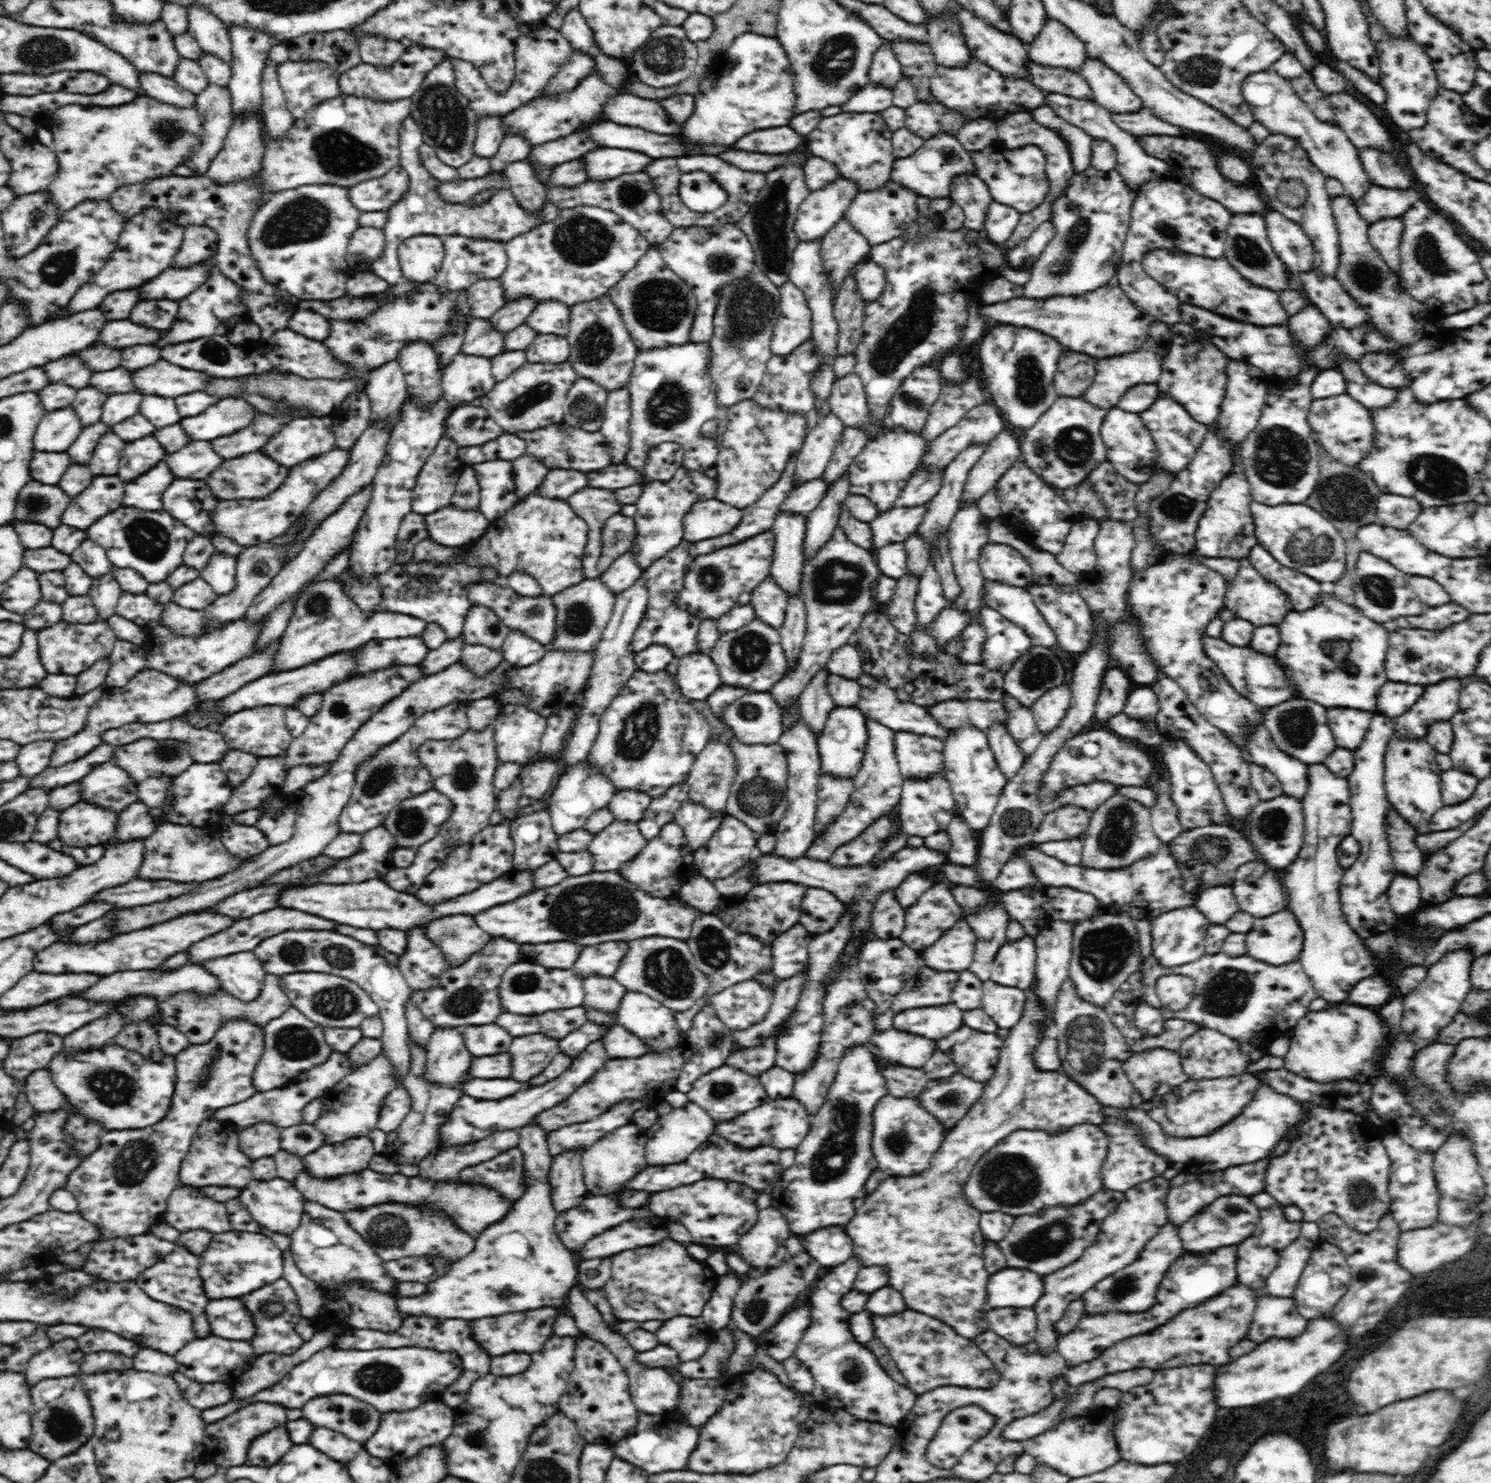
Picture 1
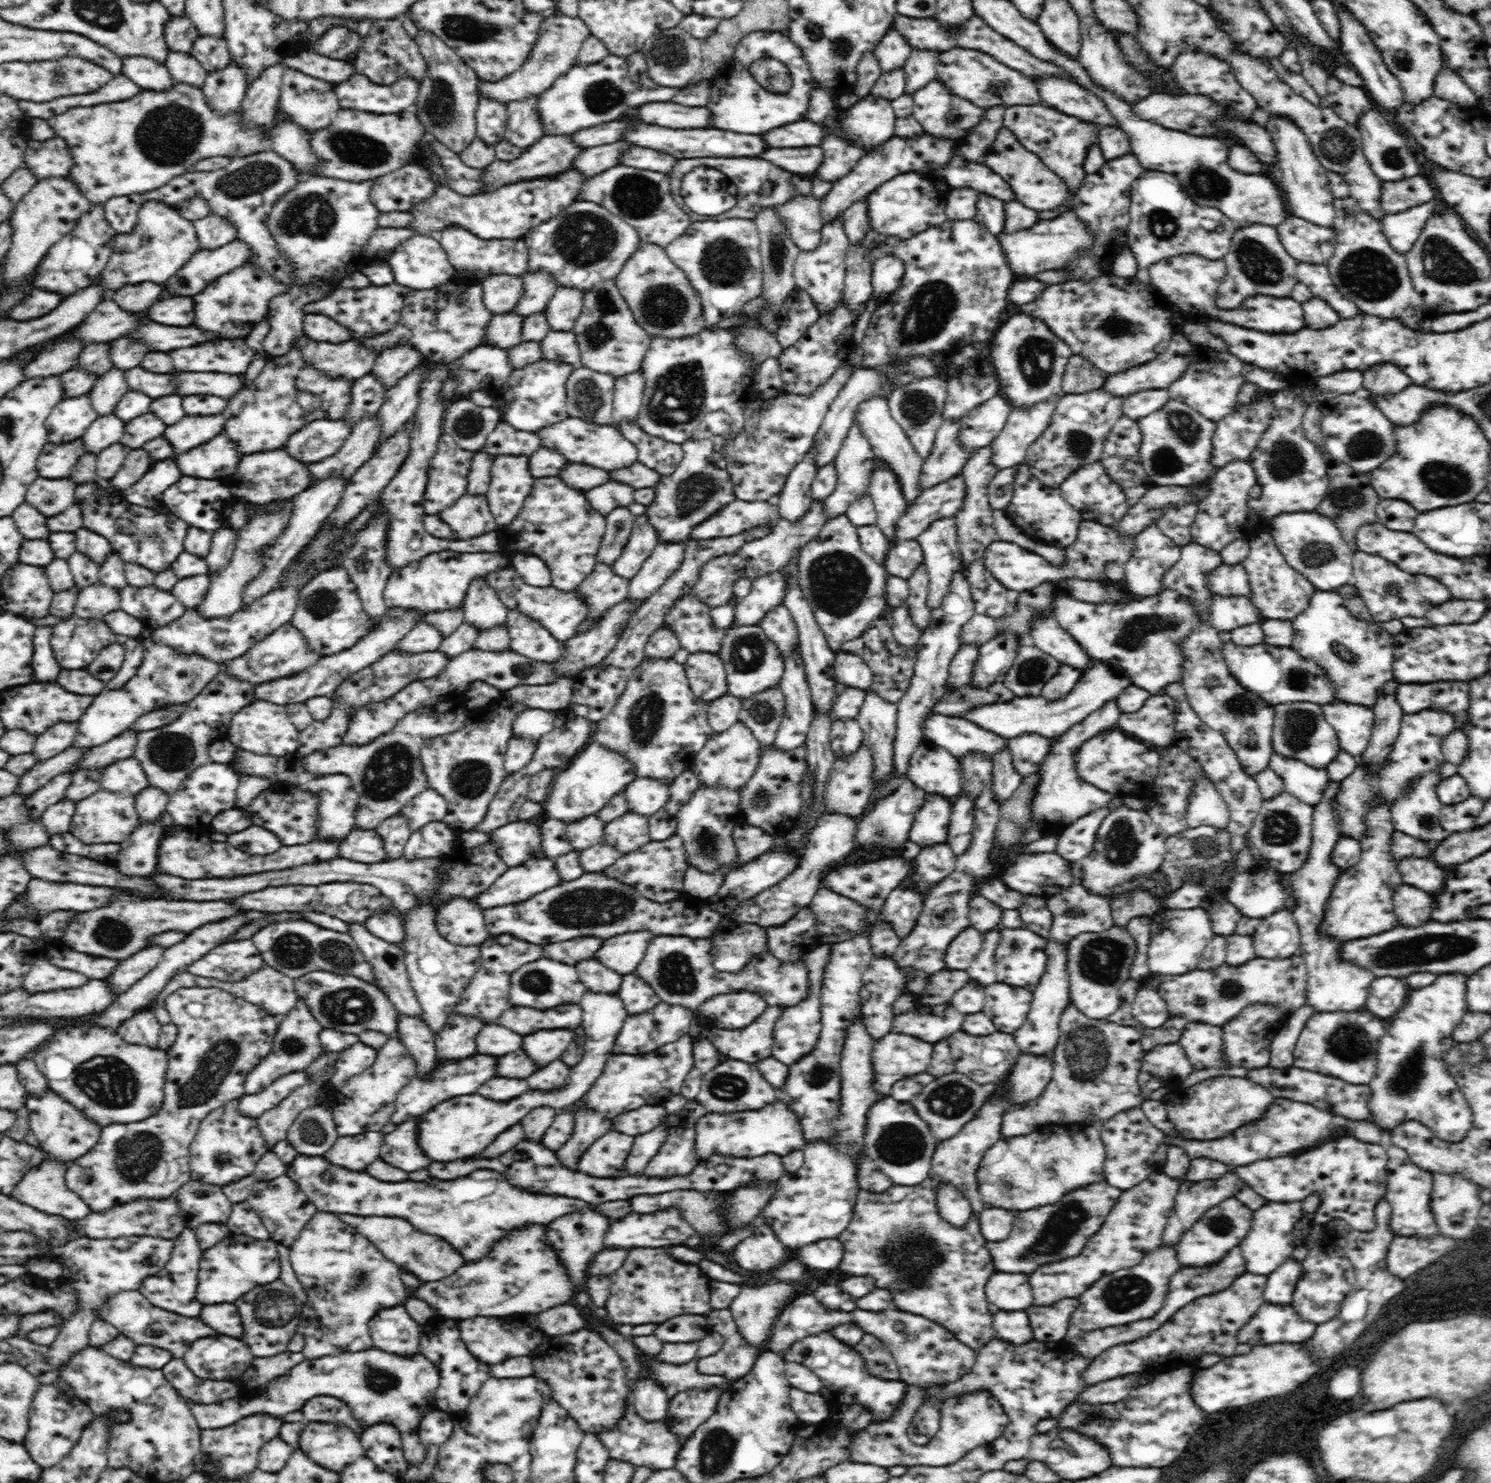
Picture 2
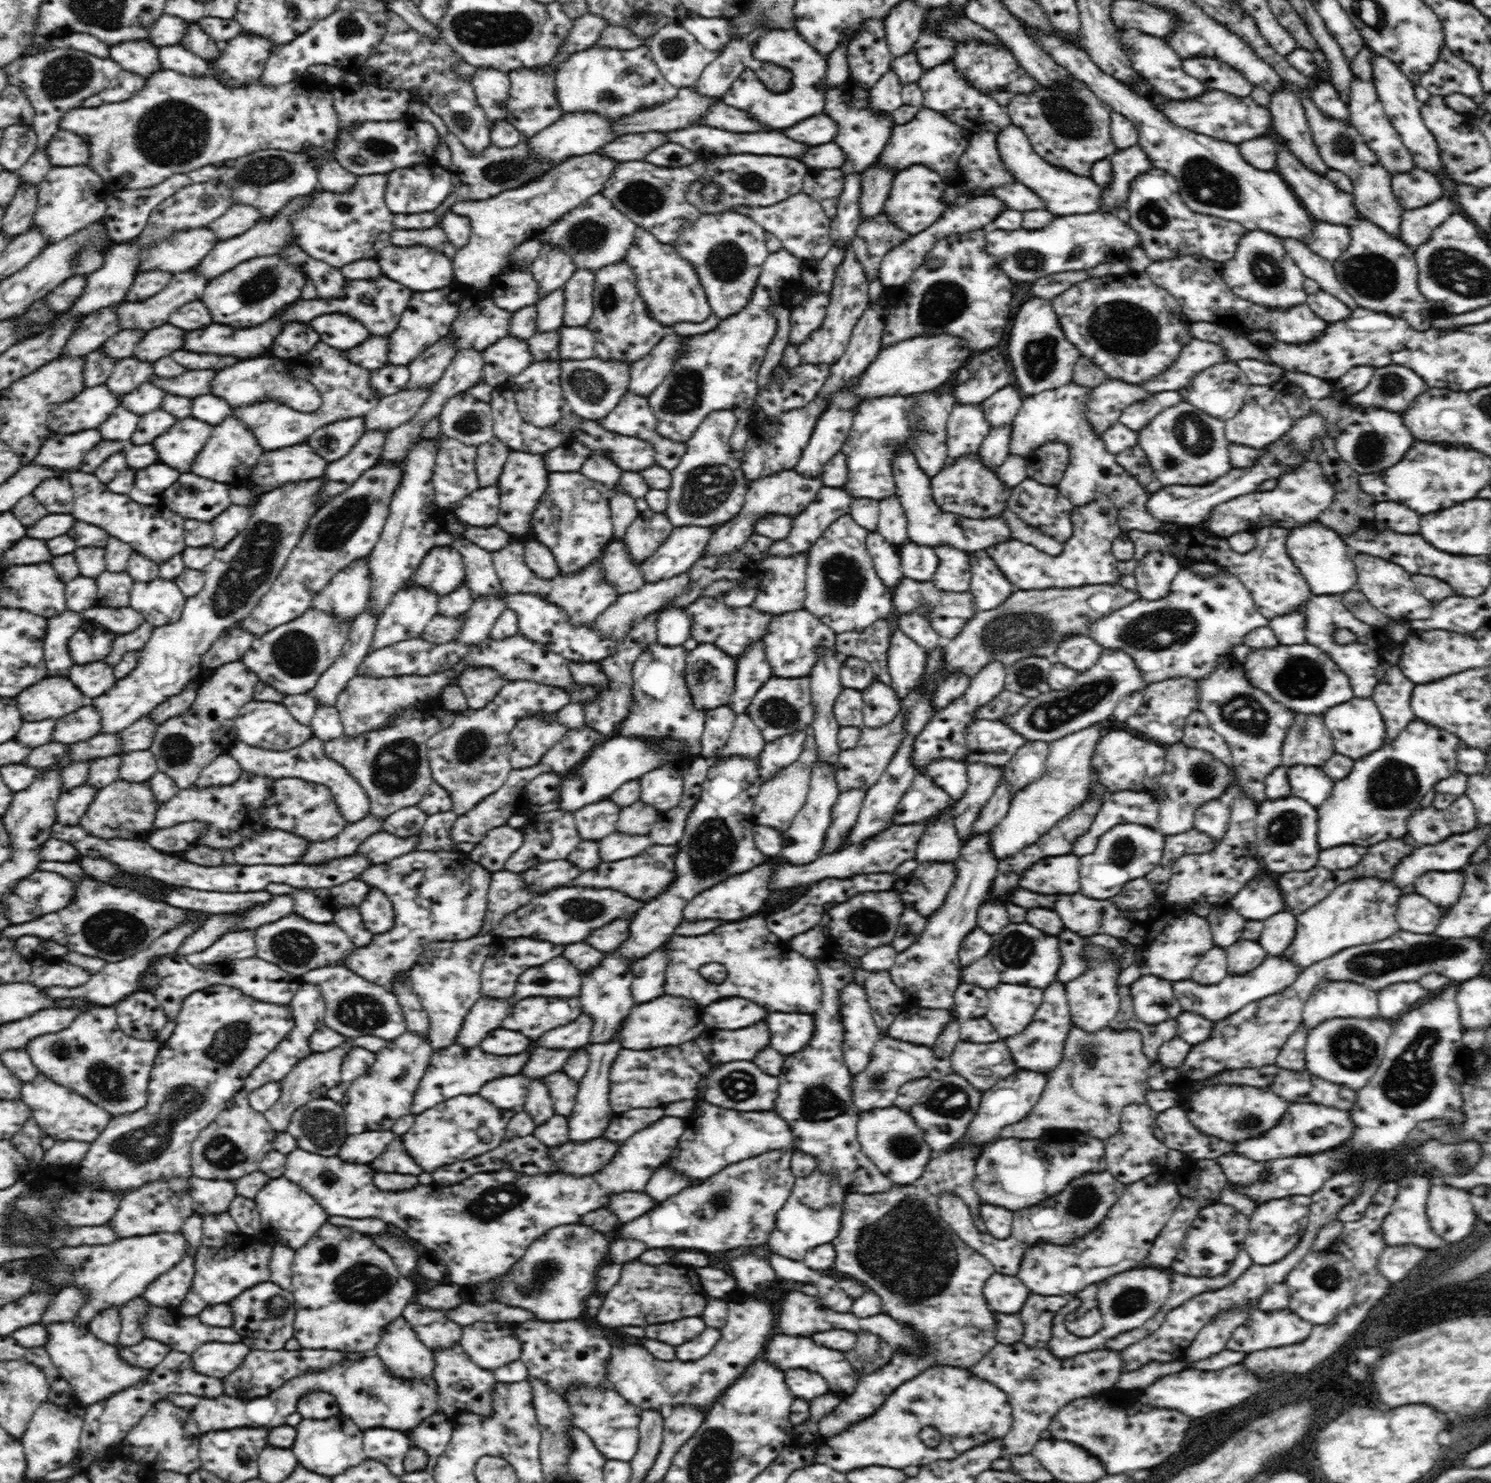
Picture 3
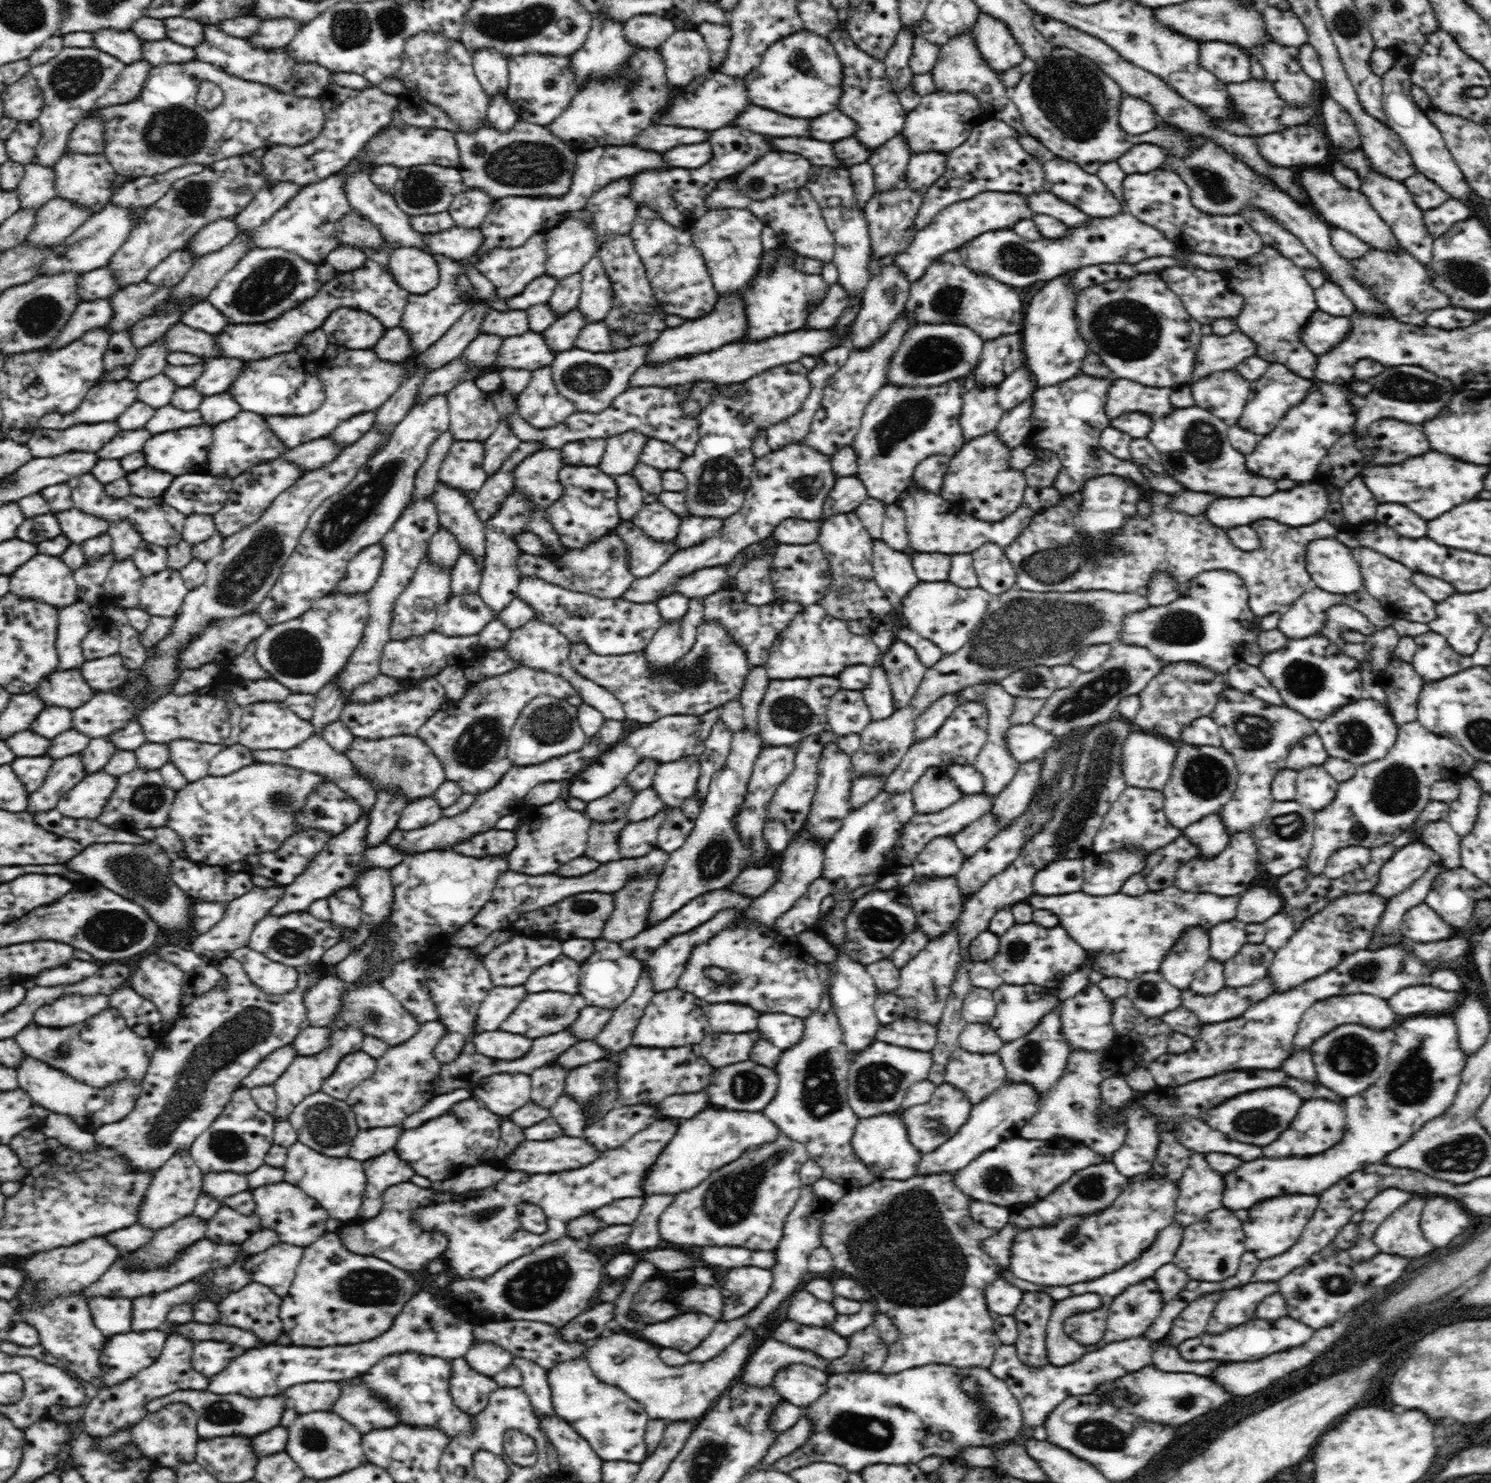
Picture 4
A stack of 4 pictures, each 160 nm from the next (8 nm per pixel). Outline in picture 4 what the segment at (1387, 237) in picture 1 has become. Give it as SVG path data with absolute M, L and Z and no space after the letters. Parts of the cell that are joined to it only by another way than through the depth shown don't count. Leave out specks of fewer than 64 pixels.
M1449 198L1440 206L1423 211L1428 232L1438 238L1457 222L1472 218L1472 211L1458 199Z

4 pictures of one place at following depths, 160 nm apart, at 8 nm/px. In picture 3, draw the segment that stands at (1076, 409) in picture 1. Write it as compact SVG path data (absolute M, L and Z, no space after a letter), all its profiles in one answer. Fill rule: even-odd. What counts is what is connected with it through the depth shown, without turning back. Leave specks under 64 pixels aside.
M1106 379L1102 384L1092 388L1085 406L1085 418L1096 434L1103 434L1119 421L1122 411L1134 404L1136 400L1144 400L1152 394L1144 392L1136 384ZM1050 442L1033 449L1027 458L1027 478L1056 487L1068 468L1068 445Z

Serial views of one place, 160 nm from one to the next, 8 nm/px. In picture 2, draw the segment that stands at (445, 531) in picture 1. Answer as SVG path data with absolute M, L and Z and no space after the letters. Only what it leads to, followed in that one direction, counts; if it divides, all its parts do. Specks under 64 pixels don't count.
M466 493L439 515L442 522L450 525L454 539L458 541L498 530L484 494Z

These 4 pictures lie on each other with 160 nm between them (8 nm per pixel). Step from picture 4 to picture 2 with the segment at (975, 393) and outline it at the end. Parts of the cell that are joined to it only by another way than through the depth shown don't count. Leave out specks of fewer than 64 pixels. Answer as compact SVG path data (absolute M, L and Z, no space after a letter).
M946 420L937 430L933 449L923 459L919 476L919 488L922 492L961 473L966 461L971 457L969 448L962 446L957 439L959 426L959 421Z

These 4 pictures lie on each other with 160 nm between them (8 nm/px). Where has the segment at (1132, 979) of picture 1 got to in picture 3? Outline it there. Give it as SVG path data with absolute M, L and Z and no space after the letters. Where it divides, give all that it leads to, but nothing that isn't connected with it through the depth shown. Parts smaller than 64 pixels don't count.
M1266 957L1256 968L1249 973L1238 976L1226 976L1220 984L1204 985L1186 979L1171 982L1174 996L1177 998L1183 1012L1198 1014L1209 1021L1218 1022L1234 1014L1236 1010L1241 1010L1247 1004L1262 1000L1272 994L1278 994L1284 988L1288 988L1299 976L1300 967L1292 963L1286 957Z

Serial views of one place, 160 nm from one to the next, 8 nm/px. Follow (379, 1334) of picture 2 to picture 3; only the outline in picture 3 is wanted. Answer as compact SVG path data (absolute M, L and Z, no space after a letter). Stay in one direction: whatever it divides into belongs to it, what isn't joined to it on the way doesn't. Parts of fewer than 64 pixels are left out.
M399 1316L386 1326L383 1332L384 1338L380 1337L376 1356L384 1362L384 1368L392 1377L408 1379L433 1378L435 1365L432 1351L429 1350L410 1323L404 1317Z

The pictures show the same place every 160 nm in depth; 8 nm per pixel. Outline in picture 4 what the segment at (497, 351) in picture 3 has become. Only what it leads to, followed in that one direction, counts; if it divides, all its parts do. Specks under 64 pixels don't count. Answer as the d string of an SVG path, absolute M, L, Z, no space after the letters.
M531 331L502 341L493 368L536 370L551 364L556 356L545 343L544 334Z

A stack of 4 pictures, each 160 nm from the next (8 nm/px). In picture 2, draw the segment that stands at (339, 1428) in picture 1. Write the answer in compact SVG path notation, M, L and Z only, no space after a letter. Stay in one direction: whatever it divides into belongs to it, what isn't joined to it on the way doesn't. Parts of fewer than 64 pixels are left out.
M312 1398L310 1402L304 1404L302 1408L302 1414L308 1422L332 1422L332 1424L346 1424L354 1432L360 1433L362 1426L352 1409L348 1408L348 1405L336 1398Z

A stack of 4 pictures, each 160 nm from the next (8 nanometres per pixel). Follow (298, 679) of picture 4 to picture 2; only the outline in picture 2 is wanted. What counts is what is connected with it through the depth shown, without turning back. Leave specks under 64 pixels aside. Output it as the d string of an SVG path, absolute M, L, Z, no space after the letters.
M288 622L274 630L272 634L263 638L260 642L256 642L246 654L226 662L223 668L227 674L235 676L235 678L242 682L259 685L279 678L292 677L293 674L311 667L312 664L323 656L324 654L318 654L310 650L303 634L300 634L299 630Z

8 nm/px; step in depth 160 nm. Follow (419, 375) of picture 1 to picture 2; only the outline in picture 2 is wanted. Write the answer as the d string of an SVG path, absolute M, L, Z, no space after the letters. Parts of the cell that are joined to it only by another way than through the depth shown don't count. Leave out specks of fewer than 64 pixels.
M438 363L423 376L423 381L420 383L420 404L415 410L415 423L411 432L409 453L380 496L380 504L388 513L388 535L386 538L386 555L388 558L386 559L388 559L388 565L392 565L394 569L401 569L411 562L419 561L428 554L438 553L442 550L462 553L499 552L500 541L498 541L496 531L464 541L435 538L435 536L424 531L422 520L428 514L424 510L422 502L428 482L430 461L436 452L439 438L444 433L442 422L448 403L443 400L441 393L448 376L447 363Z

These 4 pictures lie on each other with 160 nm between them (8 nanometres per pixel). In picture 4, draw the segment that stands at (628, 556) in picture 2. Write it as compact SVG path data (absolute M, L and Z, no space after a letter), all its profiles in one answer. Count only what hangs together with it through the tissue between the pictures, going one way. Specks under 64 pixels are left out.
M657 500L645 504L642 510L631 518L634 526L639 526L644 531L644 535L654 539L654 541L673 542L680 530L682 517L668 510Z

